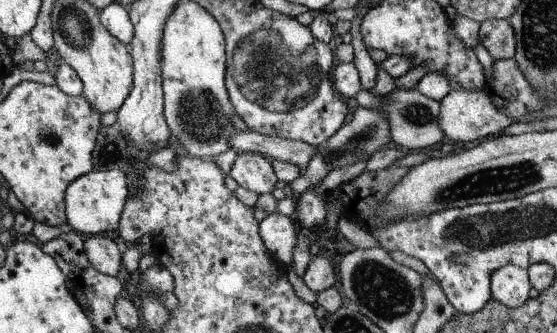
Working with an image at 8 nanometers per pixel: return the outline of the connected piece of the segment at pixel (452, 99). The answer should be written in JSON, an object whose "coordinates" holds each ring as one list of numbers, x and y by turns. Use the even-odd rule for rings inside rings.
{"coordinates":[[485,88,476,90,450,90,439,102,438,126,441,133,452,140,455,145,464,145,466,142,480,140,500,135,502,131,513,124,507,114,503,114,489,98]]}

